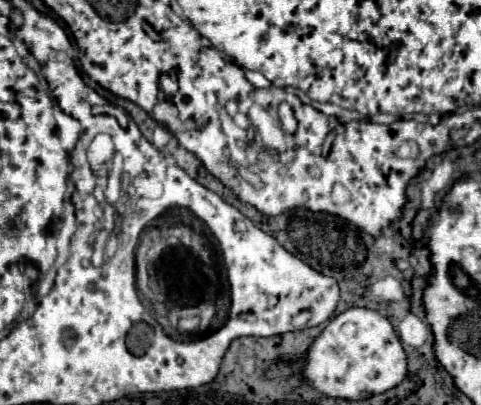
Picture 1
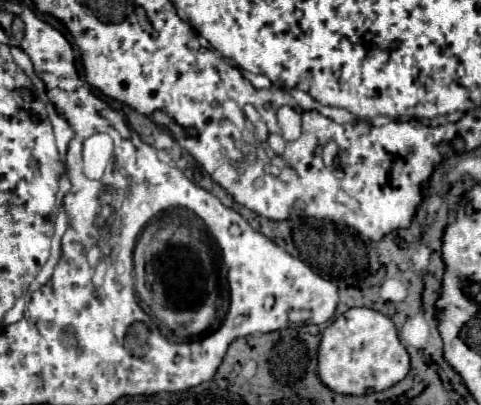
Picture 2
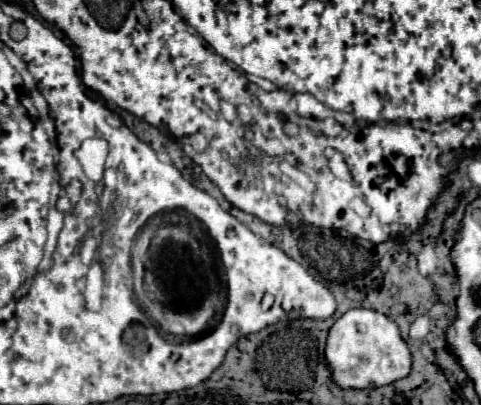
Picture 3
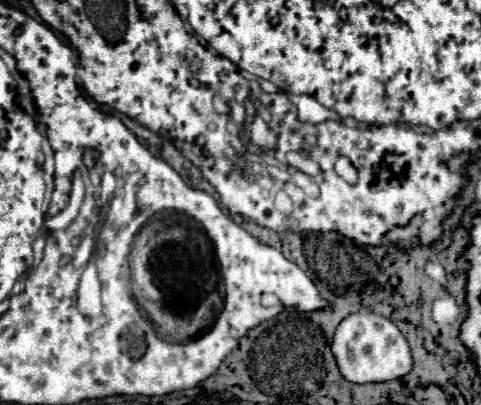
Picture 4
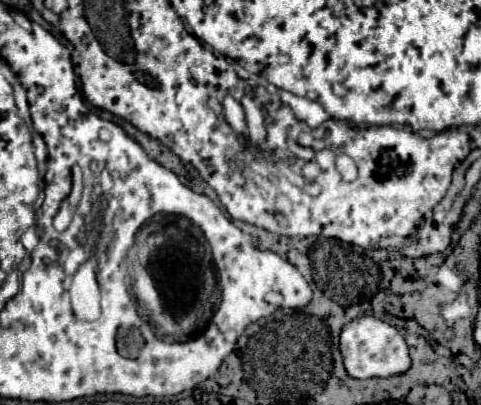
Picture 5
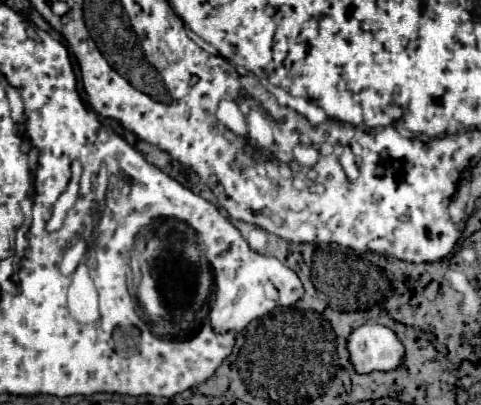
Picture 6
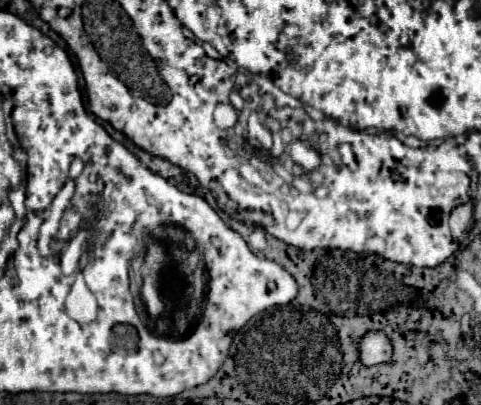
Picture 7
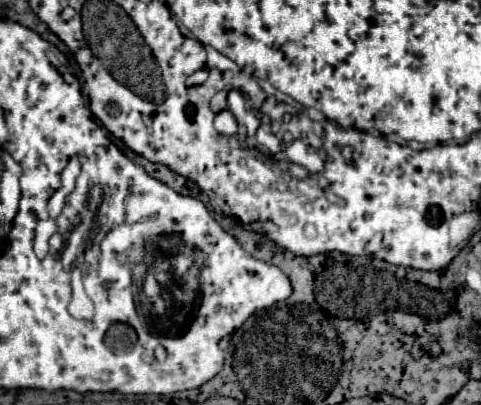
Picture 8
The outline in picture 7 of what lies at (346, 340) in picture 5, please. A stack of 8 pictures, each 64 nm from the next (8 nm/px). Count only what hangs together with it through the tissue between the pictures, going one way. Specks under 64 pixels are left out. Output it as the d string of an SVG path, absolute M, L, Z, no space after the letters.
M368 330L358 342L358 354L360 354L360 362L370 368L376 364L390 362L394 348L390 338L382 330Z

